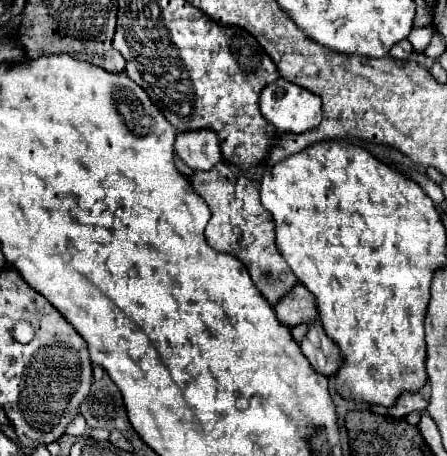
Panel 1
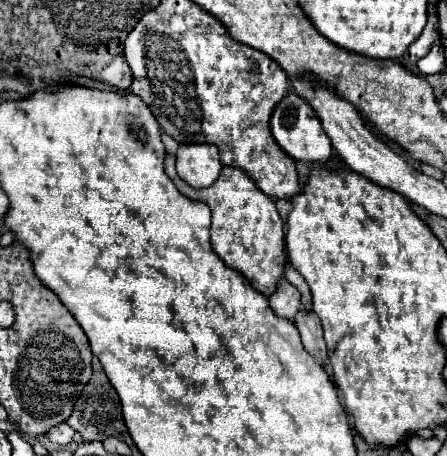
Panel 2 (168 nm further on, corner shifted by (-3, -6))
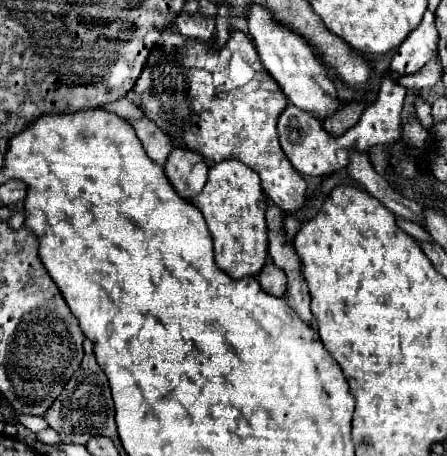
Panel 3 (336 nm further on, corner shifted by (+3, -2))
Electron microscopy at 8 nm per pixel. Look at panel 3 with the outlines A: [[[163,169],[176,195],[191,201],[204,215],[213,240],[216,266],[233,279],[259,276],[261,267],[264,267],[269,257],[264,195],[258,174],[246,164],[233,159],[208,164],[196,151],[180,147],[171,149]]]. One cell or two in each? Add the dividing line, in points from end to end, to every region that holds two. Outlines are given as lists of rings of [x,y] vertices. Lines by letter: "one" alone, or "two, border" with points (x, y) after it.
A: two, border (210, 164), (203, 187), (191, 201)

